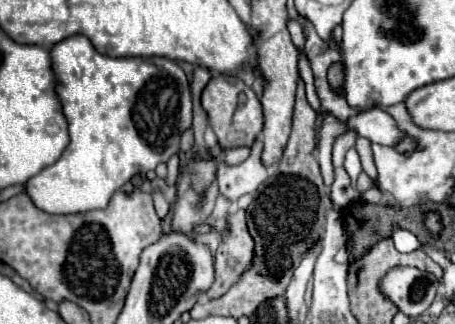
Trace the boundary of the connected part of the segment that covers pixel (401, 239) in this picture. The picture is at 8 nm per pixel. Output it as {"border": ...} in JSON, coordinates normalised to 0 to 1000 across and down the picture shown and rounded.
{"border":[[[892,707],[862,713],[862,744],[866,744],[866,756],[870,756],[870,769],[879,781],[901,781],[901,775],[927,769],[927,750],[919,750],[919,738],[901,713],[892,713]]]}

